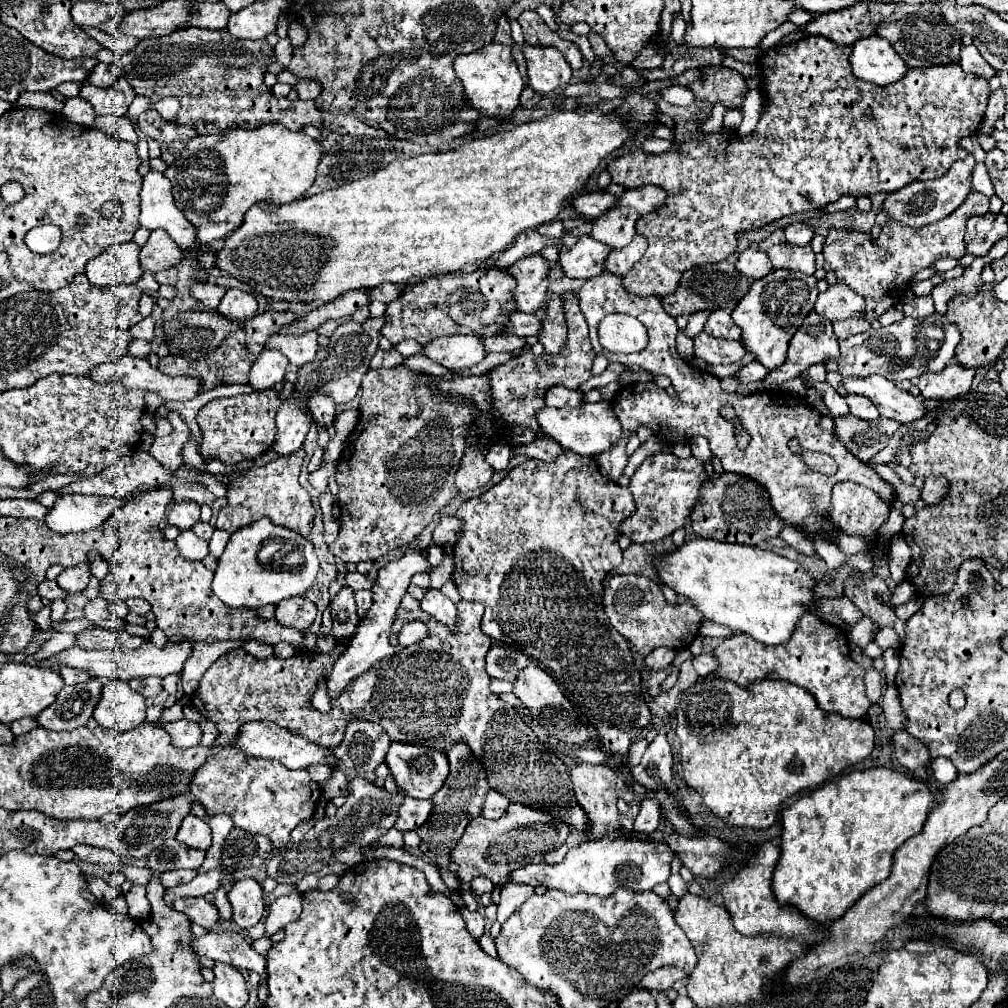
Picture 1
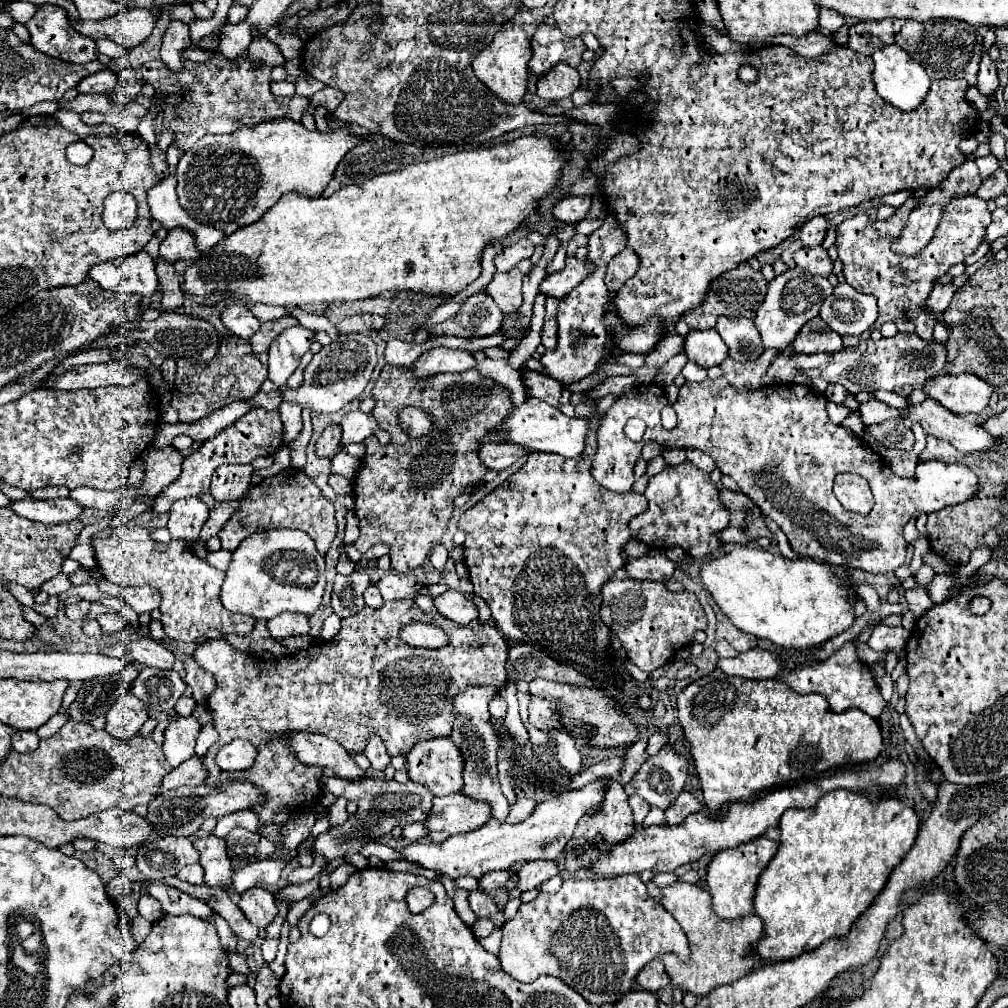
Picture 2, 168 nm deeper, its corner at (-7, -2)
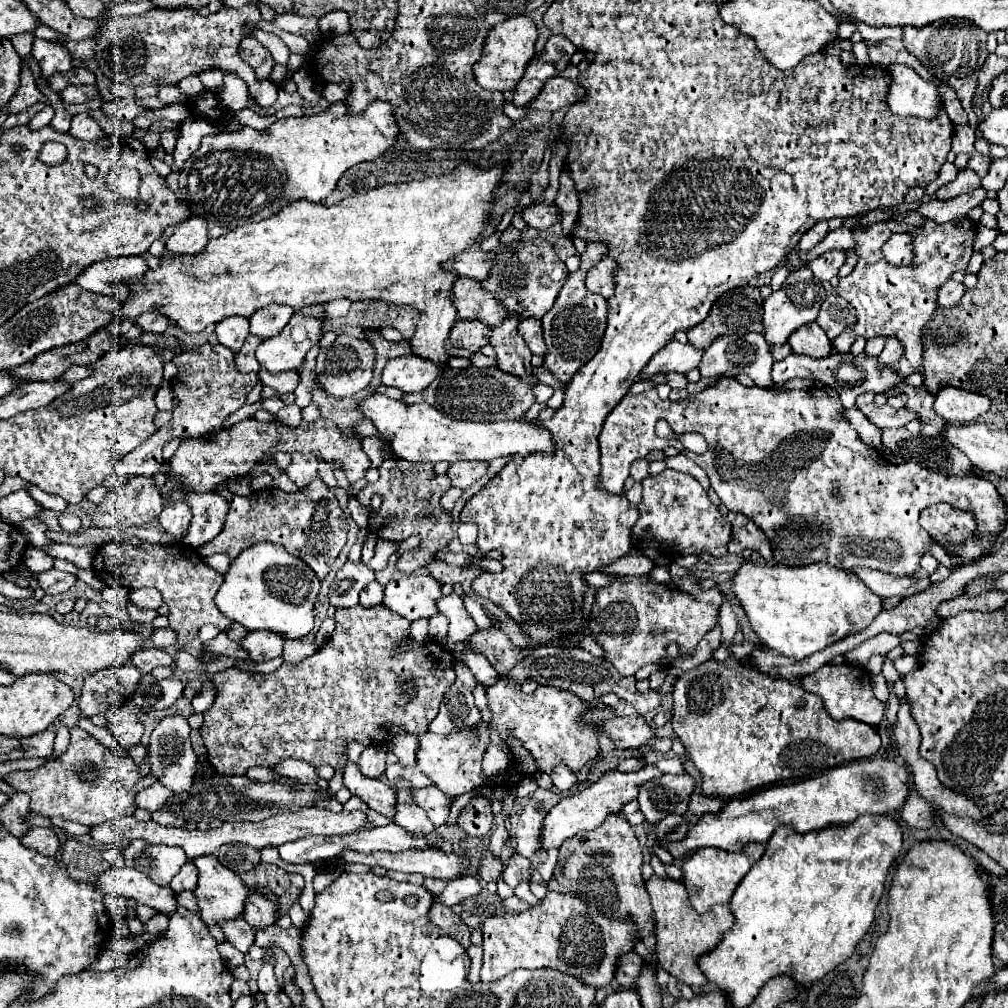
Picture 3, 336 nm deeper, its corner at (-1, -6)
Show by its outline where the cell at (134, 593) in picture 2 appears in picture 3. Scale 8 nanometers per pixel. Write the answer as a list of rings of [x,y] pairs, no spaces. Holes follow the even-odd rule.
[[[152,587],[130,591],[130,601],[138,609],[158,609],[164,603],[162,601],[162,595],[156,589],[152,589]]]

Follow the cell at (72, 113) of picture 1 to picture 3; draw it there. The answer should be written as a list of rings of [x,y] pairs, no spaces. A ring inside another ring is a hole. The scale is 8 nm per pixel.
[[[78,113],[72,117],[72,127],[70,133],[76,139],[84,139],[84,141],[96,141],[100,137],[104,137],[102,127],[96,123],[96,119],[92,119],[88,113]]]

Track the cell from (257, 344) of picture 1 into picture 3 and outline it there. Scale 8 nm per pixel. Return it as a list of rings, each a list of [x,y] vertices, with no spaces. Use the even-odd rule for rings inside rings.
[[[248,335],[244,347],[236,353],[236,365],[238,365],[238,369],[242,369],[242,373],[248,373],[248,371],[254,371],[254,373],[256,373],[256,371],[260,369],[258,361],[256,361],[256,357],[254,357],[254,351],[256,351],[256,347],[258,347],[262,341],[264,341],[264,339],[258,337],[258,335]]]

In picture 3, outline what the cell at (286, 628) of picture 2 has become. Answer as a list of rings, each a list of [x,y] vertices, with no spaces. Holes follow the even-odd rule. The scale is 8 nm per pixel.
[[[250,631],[246,635],[246,639],[242,641],[242,647],[248,651],[252,661],[262,663],[262,661],[274,659],[274,657],[280,657],[284,641],[286,641],[286,637],[278,637],[278,633]]]

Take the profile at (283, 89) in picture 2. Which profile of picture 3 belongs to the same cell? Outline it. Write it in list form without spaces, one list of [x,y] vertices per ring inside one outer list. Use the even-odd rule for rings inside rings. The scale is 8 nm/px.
[[[248,5],[244,9],[220,9],[206,17],[202,17],[196,9],[182,7],[150,9],[138,17],[112,17],[96,37],[96,61],[108,79],[130,85],[176,85],[190,73],[200,73],[210,67],[232,71],[248,83],[250,95],[260,107],[270,107],[278,97],[278,85],[272,79],[258,81],[250,65],[244,63],[236,51],[250,25],[276,33],[291,53],[302,55],[309,50],[309,43],[303,37],[280,30],[270,21],[262,21],[256,5]]]

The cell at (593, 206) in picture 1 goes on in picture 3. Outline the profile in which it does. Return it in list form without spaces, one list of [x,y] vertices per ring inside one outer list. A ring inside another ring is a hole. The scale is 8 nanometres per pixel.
[[[534,205],[534,207],[526,207],[522,211],[522,217],[530,227],[542,231],[542,229],[550,229],[562,217],[562,211],[556,205]]]

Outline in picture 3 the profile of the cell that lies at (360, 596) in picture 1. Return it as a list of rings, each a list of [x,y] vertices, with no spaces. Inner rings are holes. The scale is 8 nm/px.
[[[374,581],[366,589],[362,589],[362,593],[360,593],[360,605],[362,607],[382,605],[382,597],[384,597],[384,587]]]

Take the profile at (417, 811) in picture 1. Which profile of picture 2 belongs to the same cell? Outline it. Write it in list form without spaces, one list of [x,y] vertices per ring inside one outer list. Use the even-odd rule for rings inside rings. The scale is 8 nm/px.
[[[466,795],[436,797],[436,813],[426,819],[430,831],[448,831],[450,835],[468,833],[488,823],[492,807],[486,801],[476,801]]]

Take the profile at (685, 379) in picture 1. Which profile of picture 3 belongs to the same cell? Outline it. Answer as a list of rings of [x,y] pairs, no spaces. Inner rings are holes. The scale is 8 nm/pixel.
[[[720,377],[716,383],[712,383],[710,387],[694,393],[694,395],[688,395],[688,399],[682,399],[682,401],[670,401],[670,399],[660,399],[656,389],[650,389],[650,391],[644,391],[640,395],[626,395],[614,409],[612,413],[606,417],[604,421],[604,427],[602,427],[602,433],[598,437],[600,441],[600,475],[598,475],[598,489],[606,489],[608,493],[614,493],[614,495],[622,495],[624,493],[624,481],[626,477],[630,475],[630,463],[634,459],[642,459],[646,457],[652,449],[666,449],[666,445],[672,445],[672,447],[678,447],[680,453],[684,453],[688,459],[696,461],[708,475],[710,479],[710,485],[712,489],[718,493],[718,497],[724,501],[724,505],[730,509],[730,511],[740,511],[748,517],[752,517],[752,521],[766,533],[766,537],[770,539],[770,545],[772,545],[772,553],[774,553],[774,561],[776,563],[782,563],[782,565],[810,565],[810,563],[830,563],[838,569],[844,569],[844,571],[852,571],[856,567],[868,567],[868,569],[876,569],[876,571],[884,571],[884,573],[890,573],[890,575],[912,575],[920,565],[920,555],[928,551],[928,543],[932,541],[930,535],[926,531],[922,531],[920,523],[918,523],[918,515],[924,507],[928,505],[934,505],[934,503],[950,503],[954,507],[960,507],[964,511],[972,511],[978,519],[978,543],[974,541],[966,541],[962,547],[956,547],[956,553],[966,557],[966,559],[974,559],[978,555],[982,555],[986,549],[992,547],[996,535],[1004,529],[1004,521],[1006,521],[1006,507],[1000,499],[1000,495],[996,493],[994,485],[984,479],[984,477],[976,477],[974,473],[958,473],[958,475],[950,475],[950,473],[944,473],[944,471],[938,471],[938,469],[930,469],[930,467],[924,467],[924,465],[918,465],[918,463],[902,463],[902,465],[894,465],[894,463],[888,463],[886,459],[880,457],[880,453],[868,445],[862,443],[862,439],[858,437],[858,433],[838,417],[838,413],[842,411],[842,403],[838,399],[830,399],[824,395],[822,389],[814,389],[814,395],[808,393],[808,391],[776,391],[776,389],[762,389],[762,387],[744,387],[740,385],[734,377]],[[658,419],[666,419],[670,423],[670,427],[674,429],[676,435],[682,435],[682,433],[700,433],[704,435],[704,439],[708,441],[708,451],[704,455],[694,455],[690,451],[686,451],[678,439],[660,439],[656,433],[654,433],[654,425]],[[834,491],[840,491],[842,495],[842,501],[838,503],[832,495]]]

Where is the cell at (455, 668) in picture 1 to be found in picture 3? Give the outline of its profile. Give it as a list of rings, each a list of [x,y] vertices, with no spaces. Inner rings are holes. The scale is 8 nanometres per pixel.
[[[384,605],[352,609],[336,609],[334,635],[310,657],[292,665],[282,663],[274,673],[252,673],[240,667],[230,667],[218,673],[206,673],[216,685],[218,695],[208,711],[204,711],[202,739],[208,749],[208,761],[218,775],[246,775],[250,767],[272,769],[278,761],[300,759],[314,767],[330,765],[340,769],[348,763],[348,741],[356,739],[364,747],[384,745],[392,735],[428,733],[432,719],[438,715],[444,691],[456,681],[454,655],[434,639],[416,643],[410,637],[410,621],[390,613]],[[408,643],[410,649],[396,653],[394,647]]]

